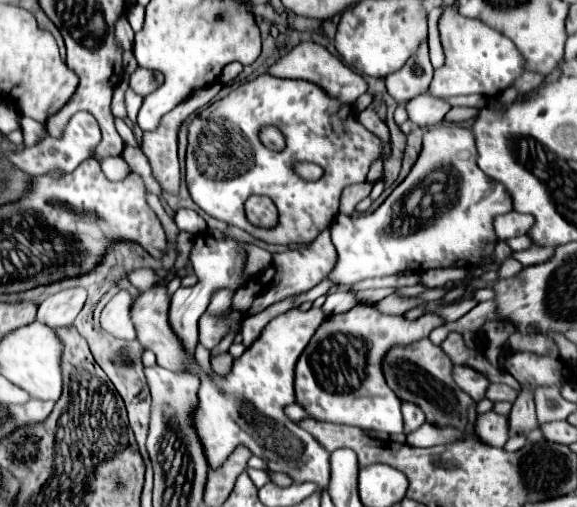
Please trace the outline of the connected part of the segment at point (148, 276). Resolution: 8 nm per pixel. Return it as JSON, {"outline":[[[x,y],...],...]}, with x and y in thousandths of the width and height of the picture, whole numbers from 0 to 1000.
{"outline":[[[236,531],[236,535],[225,535],[225,538],[222,538],[222,554],[225,554],[236,570],[253,570],[253,566],[260,566],[263,558],[281,554],[281,550],[277,550],[277,546],[270,546],[263,535]]]}

